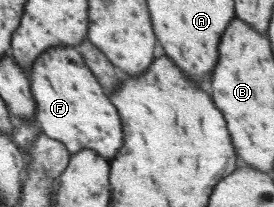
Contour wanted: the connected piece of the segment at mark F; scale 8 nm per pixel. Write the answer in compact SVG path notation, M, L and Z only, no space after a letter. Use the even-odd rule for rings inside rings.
M54 48L36 58L30 68L30 92L34 99L34 116L40 130L51 139L64 145L69 155L79 150L91 150L96 156L102 156L106 162L114 158L118 148L122 146L122 128L115 106L103 92L101 84L95 79L87 66L84 66L80 54L72 48Z

